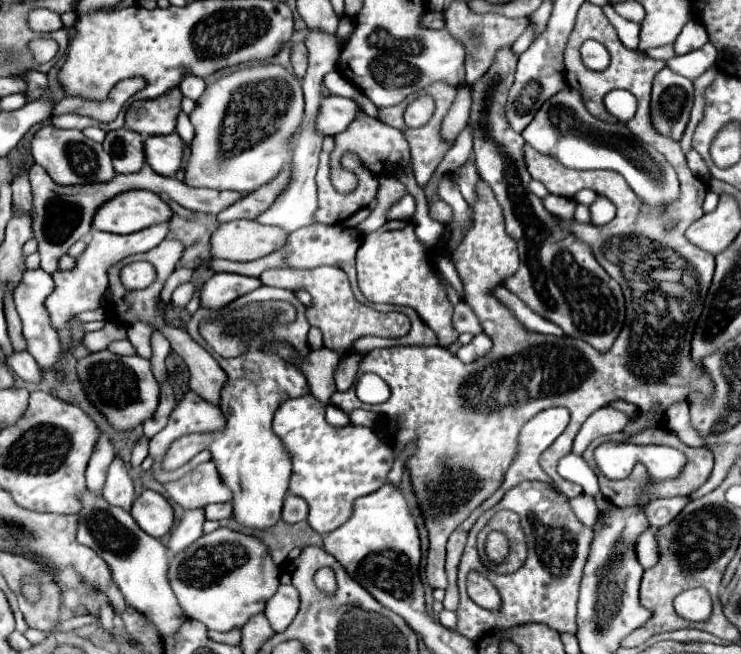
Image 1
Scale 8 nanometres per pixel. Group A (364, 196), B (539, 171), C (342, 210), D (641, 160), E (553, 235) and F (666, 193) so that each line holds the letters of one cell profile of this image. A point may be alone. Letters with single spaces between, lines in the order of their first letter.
A C
B
D F
E

